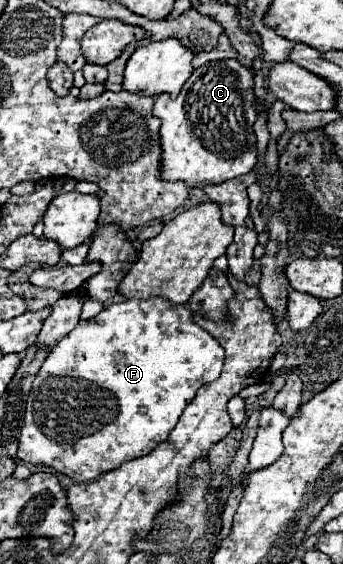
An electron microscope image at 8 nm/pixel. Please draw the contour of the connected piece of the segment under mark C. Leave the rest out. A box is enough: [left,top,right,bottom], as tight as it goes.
[154,58,258,188]

